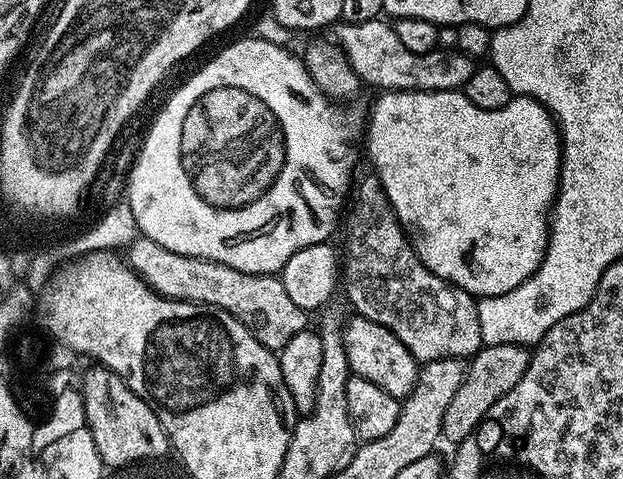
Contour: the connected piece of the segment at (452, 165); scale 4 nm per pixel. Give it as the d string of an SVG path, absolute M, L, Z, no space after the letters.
M381 91L380 96L372 104L368 112L368 160L372 163L371 171L378 177L384 187L386 198L394 210L404 234L412 243L418 258L438 278L455 288L469 292L473 298L497 296L514 290L526 278L530 278L538 270L548 248L548 226L552 205L556 203L556 193L560 187L560 129L556 120L534 98L529 96L513 96L506 106L498 110L482 110L464 96L463 91L455 92L405 92Z

